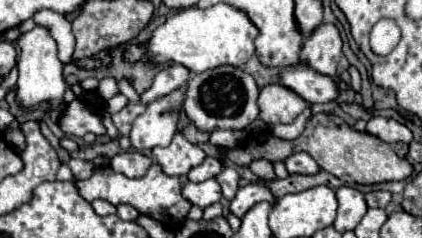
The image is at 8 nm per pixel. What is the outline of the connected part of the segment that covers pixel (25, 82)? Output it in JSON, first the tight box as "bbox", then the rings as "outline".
{"bbox":[16,25,68,109],"outline":[[[36,25],[32,31],[22,33],[18,37],[18,47],[20,47],[20,55],[18,55],[18,91],[16,97],[22,105],[38,105],[38,103],[48,103],[50,109],[58,107],[62,103],[64,91],[68,89],[64,77],[62,77],[62,63],[56,57],[56,41],[50,37],[50,31],[42,25]]]}

